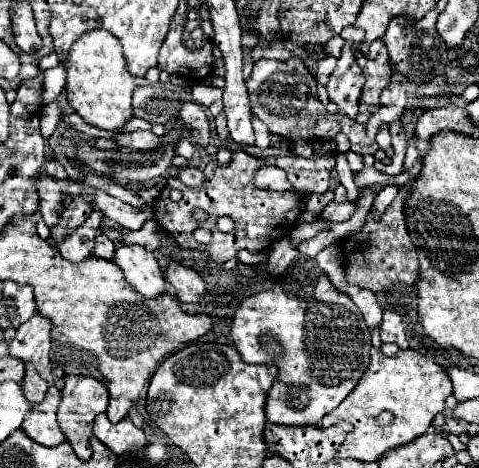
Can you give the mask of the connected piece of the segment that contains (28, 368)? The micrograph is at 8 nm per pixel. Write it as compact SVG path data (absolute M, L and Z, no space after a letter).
M25 364L25 380L23 380L23 388L25 388L25 396L29 396L29 402L39 404L45 400L45 392L49 388L49 384L45 384L45 380L35 372L33 364Z

